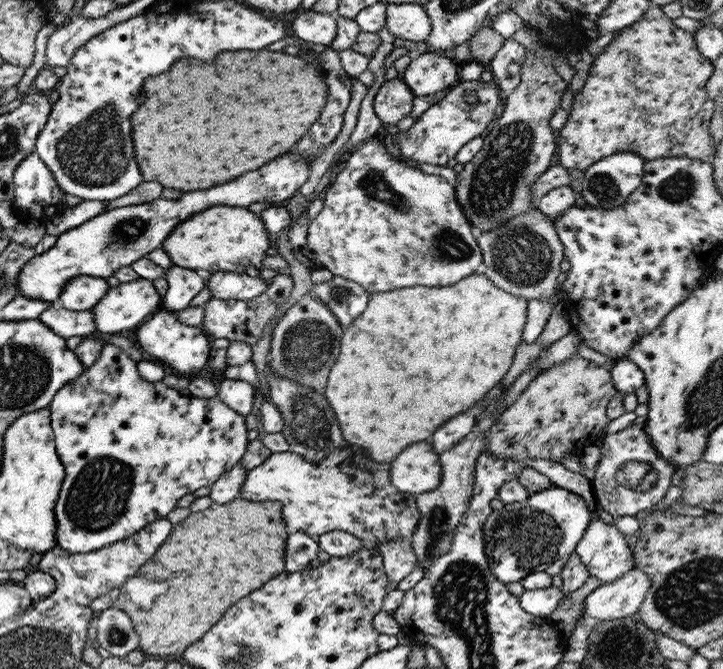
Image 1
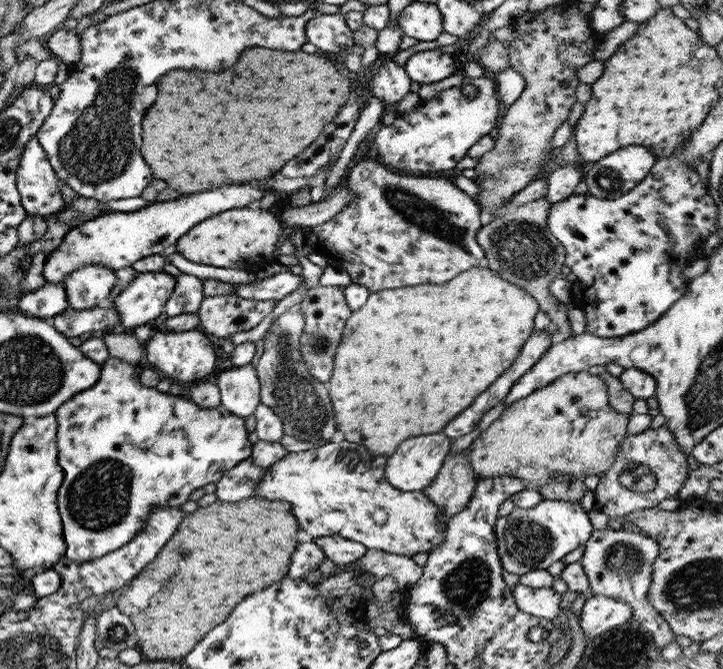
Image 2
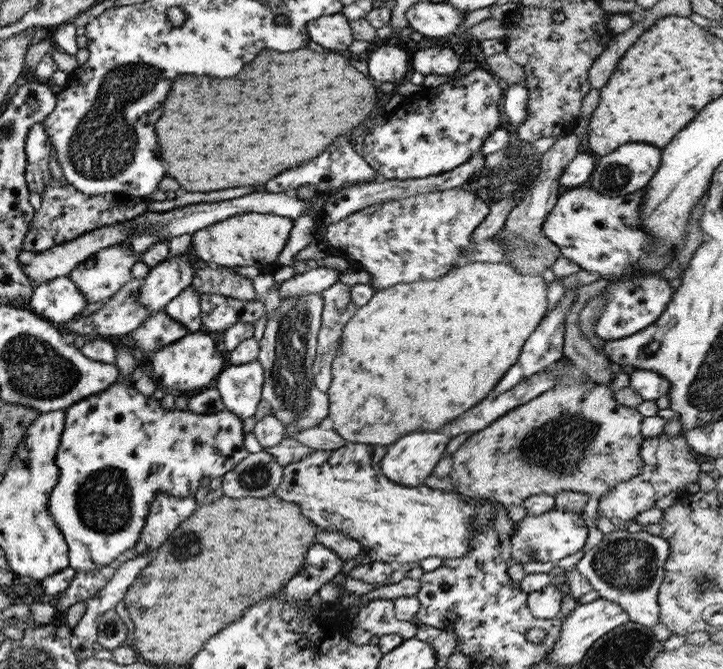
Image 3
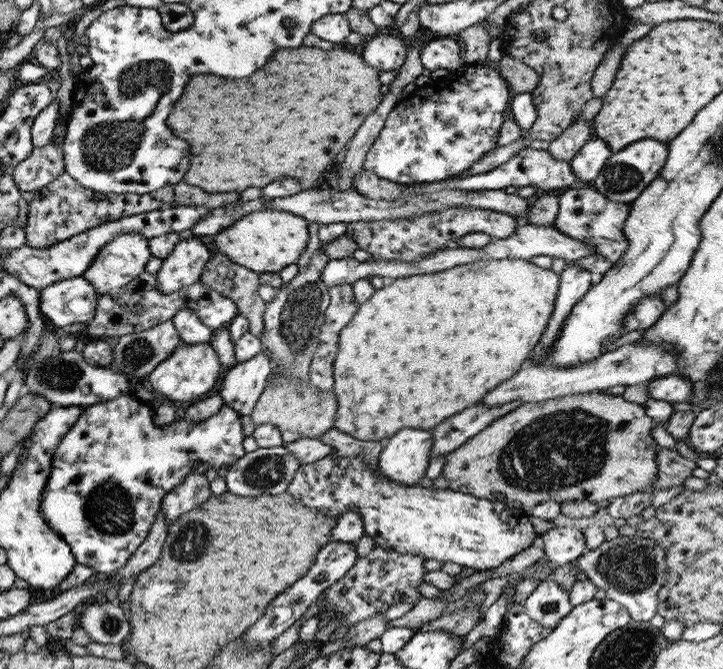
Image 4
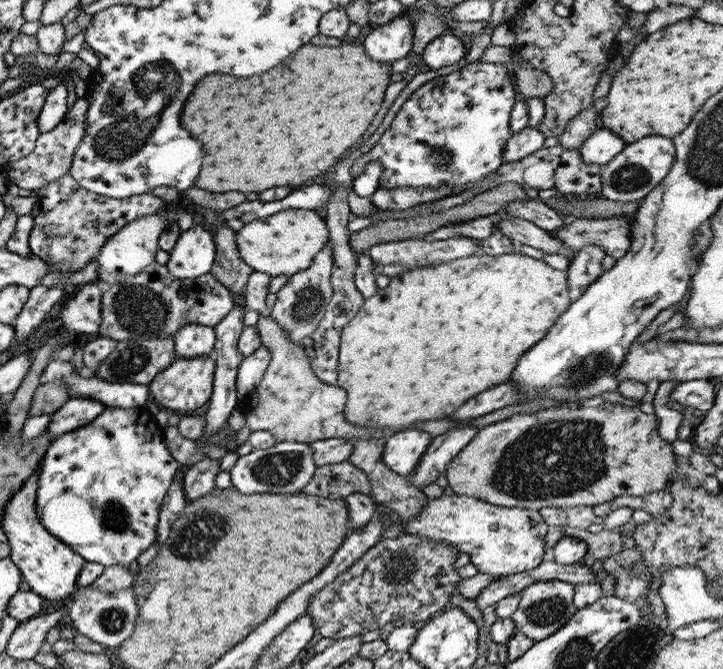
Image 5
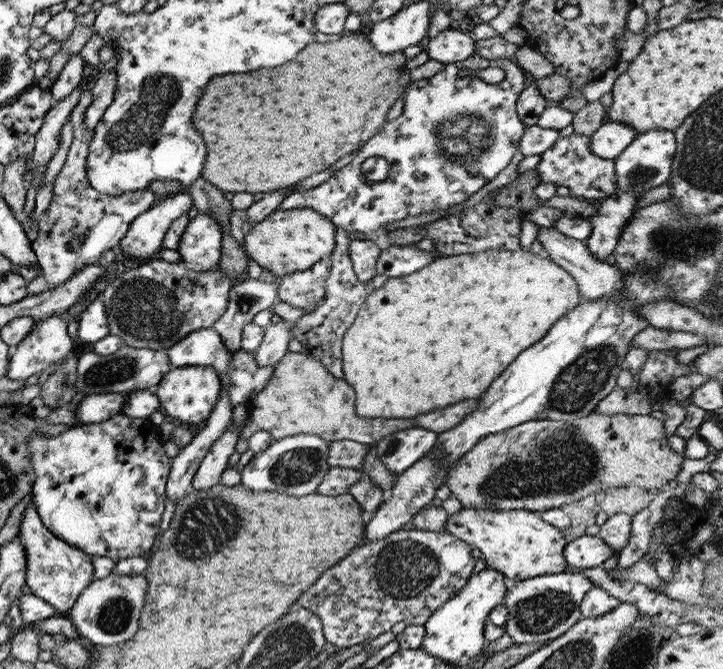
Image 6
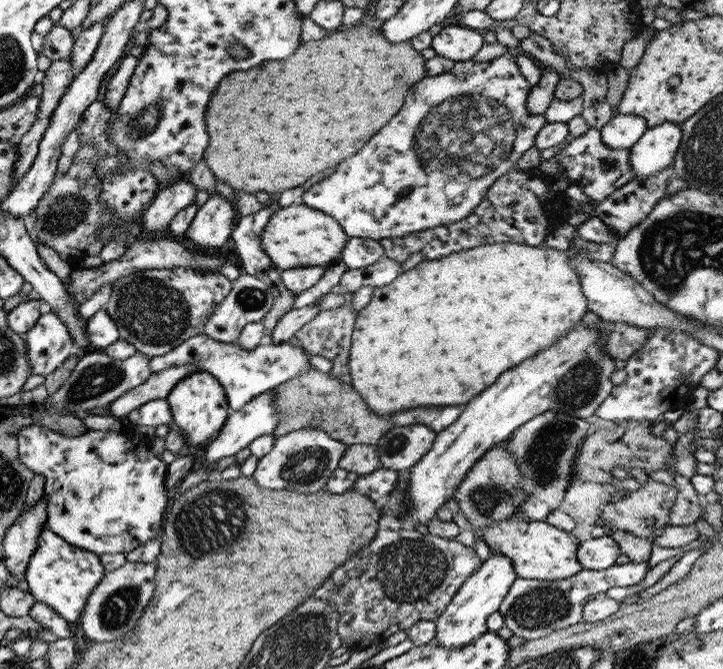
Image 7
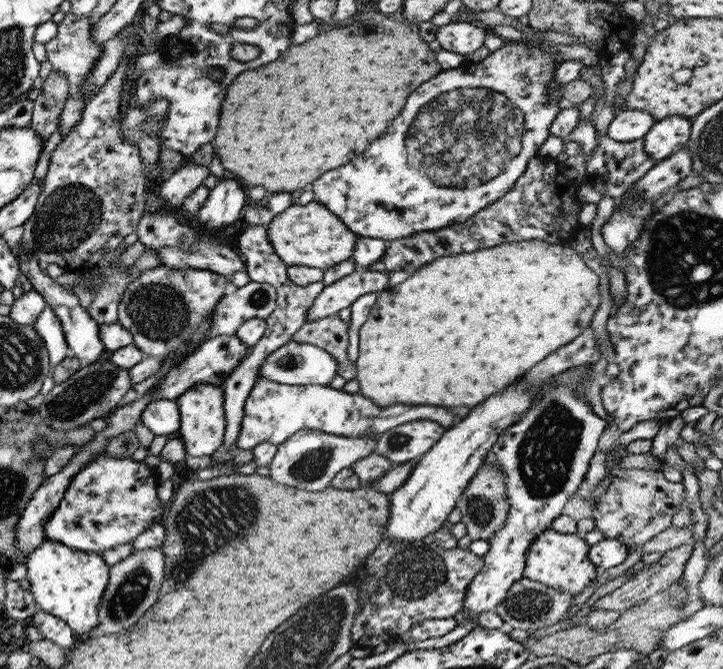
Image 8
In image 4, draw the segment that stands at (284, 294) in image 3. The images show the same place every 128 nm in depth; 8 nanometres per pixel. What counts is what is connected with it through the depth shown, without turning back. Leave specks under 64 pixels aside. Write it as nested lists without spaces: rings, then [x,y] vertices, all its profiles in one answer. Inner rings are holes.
[[[519,221],[515,231],[508,238],[494,240],[494,242],[490,242],[482,248],[438,250],[414,264],[398,262],[397,260],[374,260],[372,258],[367,261],[360,261],[354,258],[330,259],[320,273],[320,280],[328,287],[336,287],[338,284],[351,285],[353,282],[362,281],[370,276],[379,276],[386,281],[391,281],[407,276],[440,272],[456,266],[478,262],[479,260],[502,260],[504,258],[531,260],[533,256],[552,256],[552,258],[564,258],[568,262],[592,255],[593,248],[590,245],[586,245],[586,243],[582,243],[582,241],[570,238],[567,234],[562,234],[553,225],[534,226],[533,224],[524,224],[523,221]]]

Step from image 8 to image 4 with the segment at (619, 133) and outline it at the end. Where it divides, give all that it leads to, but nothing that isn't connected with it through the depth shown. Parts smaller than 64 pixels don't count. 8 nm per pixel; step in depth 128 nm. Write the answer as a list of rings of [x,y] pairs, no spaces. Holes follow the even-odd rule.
[[[593,136],[580,150],[572,157],[571,164],[573,174],[586,182],[594,180],[600,169],[604,166],[608,157],[613,153],[608,142],[604,142]]]

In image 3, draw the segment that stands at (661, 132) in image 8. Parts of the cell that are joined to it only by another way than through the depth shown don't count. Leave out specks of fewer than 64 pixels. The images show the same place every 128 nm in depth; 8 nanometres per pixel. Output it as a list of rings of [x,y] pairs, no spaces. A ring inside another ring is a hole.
[[[628,143],[604,156],[597,157],[587,185],[604,196],[612,198],[632,194],[646,188],[656,174],[661,163],[662,151],[657,146],[646,143]]]

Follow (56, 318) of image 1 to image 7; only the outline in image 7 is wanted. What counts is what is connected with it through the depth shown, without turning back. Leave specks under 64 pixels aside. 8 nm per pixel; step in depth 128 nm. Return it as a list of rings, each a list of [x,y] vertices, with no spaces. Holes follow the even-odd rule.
[[[177,266],[174,269],[161,268],[141,270],[120,277],[113,284],[112,292],[107,302],[107,313],[116,323],[120,339],[136,347],[140,353],[149,357],[168,354],[173,348],[185,340],[202,334],[204,325],[215,312],[215,308],[228,296],[232,282],[219,272],[202,272],[192,267]]]

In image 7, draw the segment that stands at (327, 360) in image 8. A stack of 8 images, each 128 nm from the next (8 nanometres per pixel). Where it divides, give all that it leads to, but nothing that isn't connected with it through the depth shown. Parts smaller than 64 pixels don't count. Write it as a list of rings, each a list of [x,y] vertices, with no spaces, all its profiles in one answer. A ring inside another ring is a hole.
[[[202,333],[185,340],[168,354],[151,357],[151,369],[155,373],[172,366],[184,366],[191,362],[197,364],[201,370],[208,371],[220,381],[225,388],[230,411],[233,412],[240,410],[247,402],[260,396],[263,392],[314,368],[306,355],[309,352],[304,352],[303,347],[292,347],[289,342],[276,346],[263,343],[254,350],[246,350],[236,343],[223,343]]]

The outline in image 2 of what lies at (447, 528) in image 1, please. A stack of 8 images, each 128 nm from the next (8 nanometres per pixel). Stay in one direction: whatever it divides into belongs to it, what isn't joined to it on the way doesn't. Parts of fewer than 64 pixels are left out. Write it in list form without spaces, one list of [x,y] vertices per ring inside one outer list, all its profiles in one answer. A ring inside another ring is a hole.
[[[450,451],[432,485],[422,492],[438,507],[438,511],[442,511],[442,521],[448,523],[456,514],[467,510],[477,482],[465,451],[458,454]]]

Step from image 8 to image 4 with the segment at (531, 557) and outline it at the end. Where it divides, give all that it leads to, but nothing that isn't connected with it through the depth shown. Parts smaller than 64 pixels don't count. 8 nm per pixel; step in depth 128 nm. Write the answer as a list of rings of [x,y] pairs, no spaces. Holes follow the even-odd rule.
[[[330,454],[316,462],[304,464],[296,470],[285,492],[294,496],[294,499],[304,504],[304,507],[320,511],[326,517],[338,518],[350,512],[360,515],[364,523],[364,532],[372,537],[375,547],[417,554],[440,562],[454,562],[454,564],[478,570],[498,568],[511,556],[526,550],[538,536],[529,520],[532,517],[529,516],[529,510],[522,507],[512,508],[504,503],[479,499],[468,493],[455,492],[448,488],[423,488],[419,485],[408,487],[394,483],[389,479],[386,480],[384,476],[376,476],[362,458]]]

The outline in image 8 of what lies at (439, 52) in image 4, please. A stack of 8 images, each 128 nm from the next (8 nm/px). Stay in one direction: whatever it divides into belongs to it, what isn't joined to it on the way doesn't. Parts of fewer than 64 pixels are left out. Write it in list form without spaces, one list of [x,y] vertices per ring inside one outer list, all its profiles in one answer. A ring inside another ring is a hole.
[[[452,21],[447,26],[438,28],[436,40],[442,50],[465,56],[485,46],[488,31],[468,21]]]

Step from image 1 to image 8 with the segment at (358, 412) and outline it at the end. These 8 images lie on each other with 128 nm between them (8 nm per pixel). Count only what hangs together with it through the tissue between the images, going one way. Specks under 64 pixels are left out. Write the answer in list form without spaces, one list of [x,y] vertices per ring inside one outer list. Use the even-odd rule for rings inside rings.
[[[524,240],[500,244],[494,248],[478,249],[474,252],[440,257],[410,273],[405,281],[388,286],[377,292],[377,300],[371,307],[368,319],[359,330],[358,358],[355,362],[359,392],[374,404],[386,407],[390,404],[432,404],[437,407],[458,406],[472,408],[486,400],[488,394],[497,393],[504,384],[510,384],[526,374],[534,365],[544,360],[557,348],[572,342],[586,327],[600,304],[600,278],[572,248],[551,244],[542,240]]]

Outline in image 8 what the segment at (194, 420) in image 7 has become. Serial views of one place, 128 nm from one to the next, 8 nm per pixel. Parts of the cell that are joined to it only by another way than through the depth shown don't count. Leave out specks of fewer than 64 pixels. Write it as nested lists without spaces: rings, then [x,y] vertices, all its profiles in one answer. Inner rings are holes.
[[[206,383],[192,385],[176,399],[181,416],[177,437],[183,442],[187,456],[210,457],[222,446],[226,426],[224,399],[222,386]]]

